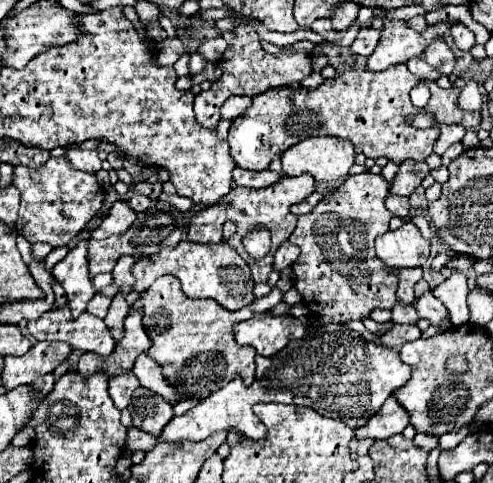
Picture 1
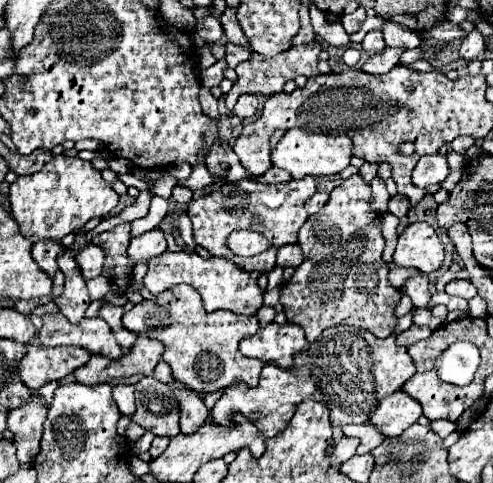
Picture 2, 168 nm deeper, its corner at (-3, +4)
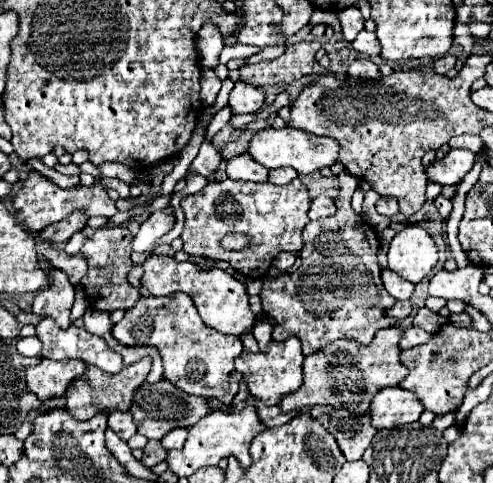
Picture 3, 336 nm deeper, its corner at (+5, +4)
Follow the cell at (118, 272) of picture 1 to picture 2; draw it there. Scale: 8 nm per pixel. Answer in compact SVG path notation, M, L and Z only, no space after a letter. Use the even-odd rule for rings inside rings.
M152 229L140 237L134 237L130 241L130 247L128 247L128 259L136 265L140 261L150 261L152 257L164 253L168 247L166 247L166 239L164 239L164 233L160 229Z

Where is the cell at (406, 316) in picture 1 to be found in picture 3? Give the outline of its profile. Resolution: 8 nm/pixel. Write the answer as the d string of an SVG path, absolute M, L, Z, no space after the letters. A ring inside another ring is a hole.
M426 307L418 309L418 313L414 315L414 325L416 325L416 327L422 327L424 331L428 331L428 333L432 333L432 335L434 335L436 331L440 331L446 323L448 323L448 319L440 317L438 313L432 313L432 311L426 309Z

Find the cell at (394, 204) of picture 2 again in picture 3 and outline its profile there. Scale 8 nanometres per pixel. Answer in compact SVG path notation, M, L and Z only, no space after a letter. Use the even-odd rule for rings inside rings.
M380 197L378 203L376 203L376 211L380 215L386 215L386 217L392 217L398 213L398 201L392 199L392 197Z

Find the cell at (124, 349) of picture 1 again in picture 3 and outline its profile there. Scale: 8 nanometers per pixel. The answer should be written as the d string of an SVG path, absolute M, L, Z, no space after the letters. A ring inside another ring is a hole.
M144 357L142 361L124 367L120 373L116 373L112 377L108 377L106 373L100 373L100 369L96 369L92 365L92 367L86 369L84 377L80 377L80 381L74 381L72 383L72 389L68 389L66 409L70 411L70 415L76 421L88 421L96 413L110 413L114 409L128 411L130 409L130 403L132 403L134 391L146 381L146 375L148 373L150 373L150 357Z

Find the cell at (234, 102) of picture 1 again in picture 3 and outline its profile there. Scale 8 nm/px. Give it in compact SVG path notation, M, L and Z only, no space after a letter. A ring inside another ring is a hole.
M236 81L234 89L230 91L230 109L232 113L256 113L264 105L264 91L248 85L244 81Z

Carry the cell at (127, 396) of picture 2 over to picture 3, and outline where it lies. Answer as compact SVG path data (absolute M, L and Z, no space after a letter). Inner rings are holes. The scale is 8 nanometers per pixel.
M108 413L108 427L124 441L136 433L136 425L132 423L130 413Z

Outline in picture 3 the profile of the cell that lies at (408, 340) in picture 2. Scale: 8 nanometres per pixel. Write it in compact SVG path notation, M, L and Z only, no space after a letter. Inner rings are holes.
M410 327L404 331L402 339L400 339L400 349L410 349L410 347L418 347L418 345L424 345L432 335L426 333L424 329L420 327Z

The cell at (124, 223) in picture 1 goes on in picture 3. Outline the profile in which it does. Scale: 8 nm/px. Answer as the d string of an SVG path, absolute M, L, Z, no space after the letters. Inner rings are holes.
M102 227L96 229L88 241L82 245L80 253L88 261L88 273L82 277L82 289L86 293L86 299L94 311L116 311L116 309L130 309L138 299L140 293L136 287L132 287L126 279L130 267L132 267L132 233L126 227Z

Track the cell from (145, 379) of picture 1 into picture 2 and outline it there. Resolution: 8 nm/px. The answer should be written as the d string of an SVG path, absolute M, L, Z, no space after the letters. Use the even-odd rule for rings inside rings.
M172 377L168 387L172 389L172 393L178 401L178 407L180 407L180 431L182 433L194 433L206 421L208 409L204 407L200 395L194 389L188 389L178 379Z

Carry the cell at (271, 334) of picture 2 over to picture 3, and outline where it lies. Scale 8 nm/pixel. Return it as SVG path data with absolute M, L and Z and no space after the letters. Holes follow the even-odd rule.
M288 337L282 343L272 341L268 345L268 353L242 353L236 359L236 371L242 373L242 379L246 381L250 395L264 401L266 405L278 405L280 399L288 393L294 393L302 385L302 349L298 337Z

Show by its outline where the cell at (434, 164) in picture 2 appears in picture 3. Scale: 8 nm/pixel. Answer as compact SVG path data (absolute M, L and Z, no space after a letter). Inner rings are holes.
M452 149L442 161L434 161L426 175L430 181L436 181L440 185L458 185L464 175L474 165L474 153L466 149Z

